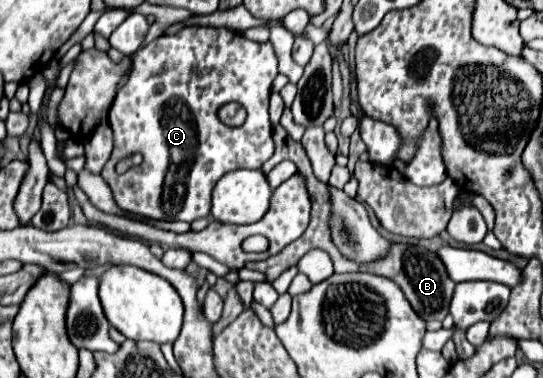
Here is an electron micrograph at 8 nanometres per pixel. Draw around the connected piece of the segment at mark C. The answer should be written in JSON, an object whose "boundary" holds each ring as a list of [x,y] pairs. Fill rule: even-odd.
{"boundary":[[[187,26],[183,30],[179,30],[177,34],[173,36],[159,36],[157,40],[149,42],[143,50],[139,50],[135,56],[133,56],[133,70],[131,70],[131,76],[127,80],[127,84],[119,90],[119,94],[115,96],[113,100],[113,106],[109,110],[109,126],[113,128],[113,138],[115,138],[115,148],[113,148],[113,154],[111,158],[107,160],[107,164],[103,166],[101,170],[101,176],[105,178],[105,182],[109,184],[109,188],[113,190],[113,196],[115,196],[115,202],[119,208],[123,208],[125,212],[129,214],[135,214],[135,216],[143,216],[143,218],[149,218],[149,220],[183,220],[183,222],[193,222],[197,218],[203,218],[203,216],[209,216],[209,208],[211,208],[211,190],[213,186],[217,184],[217,180],[231,172],[231,170],[237,170],[237,168],[261,168],[263,162],[267,162],[271,156],[273,156],[273,128],[271,128],[271,122],[269,122],[269,96],[271,96],[271,84],[277,76],[277,56],[275,56],[275,48],[271,42],[253,42],[253,40],[247,40],[243,34],[235,32],[235,30],[229,30],[229,28],[215,28],[215,26]],[[227,102],[237,102],[241,104],[245,110],[247,110],[247,120],[243,126],[227,126],[219,120],[217,112],[223,104]],[[131,154],[143,154],[143,162],[135,168],[131,168],[129,172],[125,174],[117,174],[115,172],[115,164],[125,158],[125,156],[131,156]]]}

